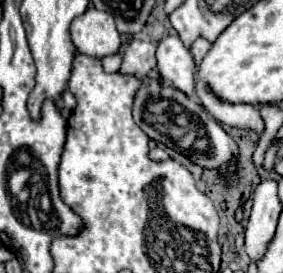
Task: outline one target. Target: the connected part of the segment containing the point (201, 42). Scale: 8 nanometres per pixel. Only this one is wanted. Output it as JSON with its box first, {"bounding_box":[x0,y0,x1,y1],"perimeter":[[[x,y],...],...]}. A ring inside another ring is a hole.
{"bounding_box":[192,39,210,67],"perimeter":[[[196,39],[194,41],[194,45],[192,45],[192,55],[194,55],[194,61],[196,61],[196,67],[200,67],[200,61],[204,59],[204,55],[208,53],[208,49],[210,49],[210,43],[206,41],[206,39]]]}

